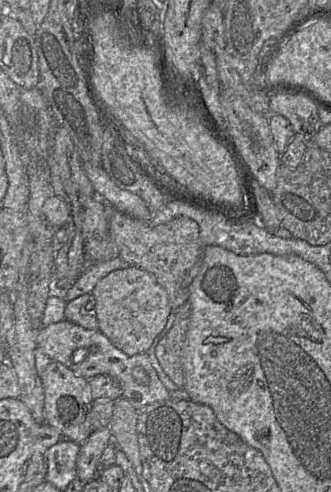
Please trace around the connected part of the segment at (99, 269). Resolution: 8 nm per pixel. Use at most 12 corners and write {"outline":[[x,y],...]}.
{"outline":[[118,256],[88,263],[64,299],[91,293],[108,273],[131,265]]}

